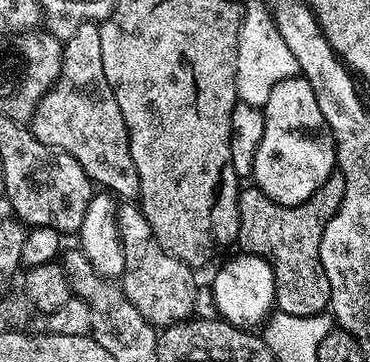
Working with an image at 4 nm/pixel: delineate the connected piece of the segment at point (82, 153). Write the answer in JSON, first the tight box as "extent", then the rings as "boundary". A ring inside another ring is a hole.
{"extent":[31,21,140,199],"boundary":[[[84,21],[79,31],[64,42],[61,70],[47,95],[39,99],[31,128],[39,143],[47,143],[47,147],[62,149],[71,155],[79,167],[83,167],[89,180],[102,190],[121,199],[133,199],[140,194],[139,175],[131,159],[129,132],[123,123],[123,111],[119,111],[111,83],[107,83],[107,75],[103,75],[100,30],[100,24]]]}

